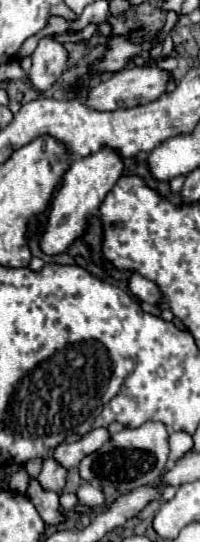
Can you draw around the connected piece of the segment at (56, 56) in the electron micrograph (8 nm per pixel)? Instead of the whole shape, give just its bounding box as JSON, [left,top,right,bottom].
[29,36,67,92]

